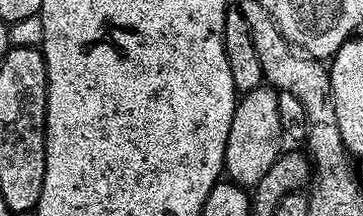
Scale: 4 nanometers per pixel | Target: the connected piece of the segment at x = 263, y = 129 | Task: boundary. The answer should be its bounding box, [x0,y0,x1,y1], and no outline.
[224,87,286,191]

